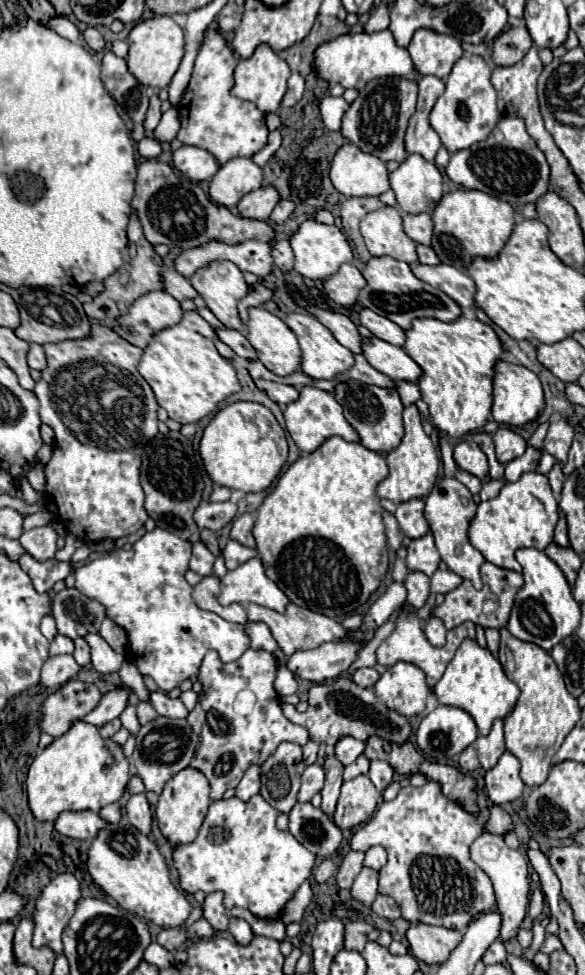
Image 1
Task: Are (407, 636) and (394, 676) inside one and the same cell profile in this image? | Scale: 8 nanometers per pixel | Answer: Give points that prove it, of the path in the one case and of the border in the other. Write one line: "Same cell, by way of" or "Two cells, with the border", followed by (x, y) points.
Two cells, with the border (387, 667), (393, 666), (399, 661), (414, 664), (414, 666), (418, 666), (424, 672), (426, 682), (431, 689)

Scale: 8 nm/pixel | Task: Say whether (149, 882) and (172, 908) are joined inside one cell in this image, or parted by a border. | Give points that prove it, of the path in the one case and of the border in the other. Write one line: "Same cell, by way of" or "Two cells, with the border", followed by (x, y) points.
Same cell, by way of (165, 894)

